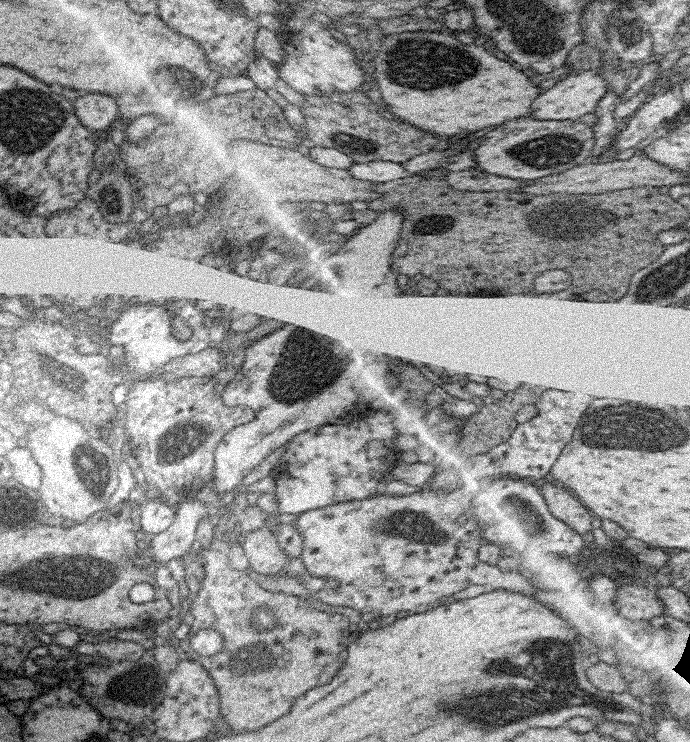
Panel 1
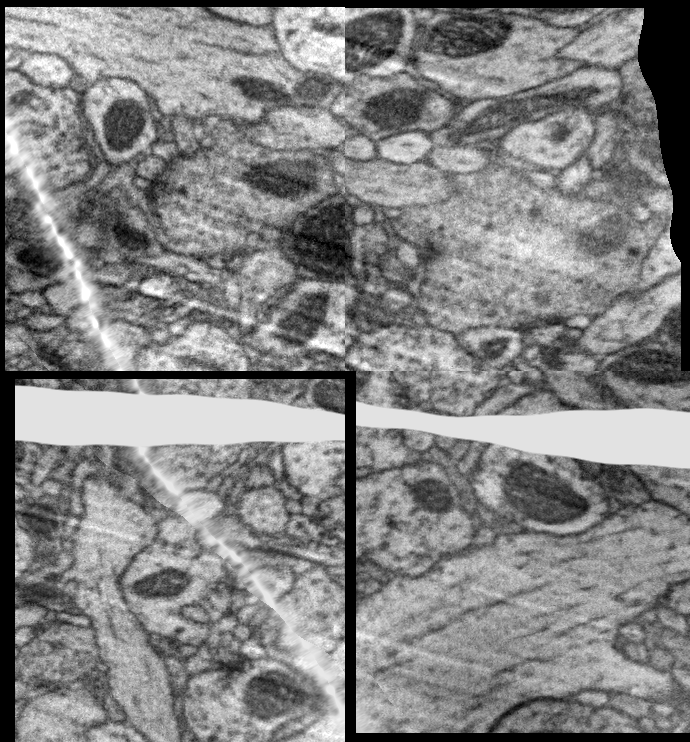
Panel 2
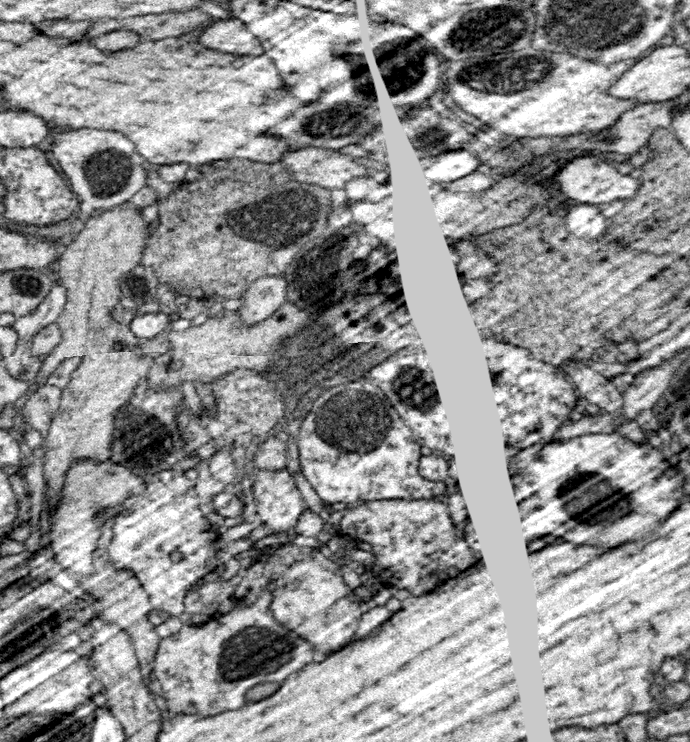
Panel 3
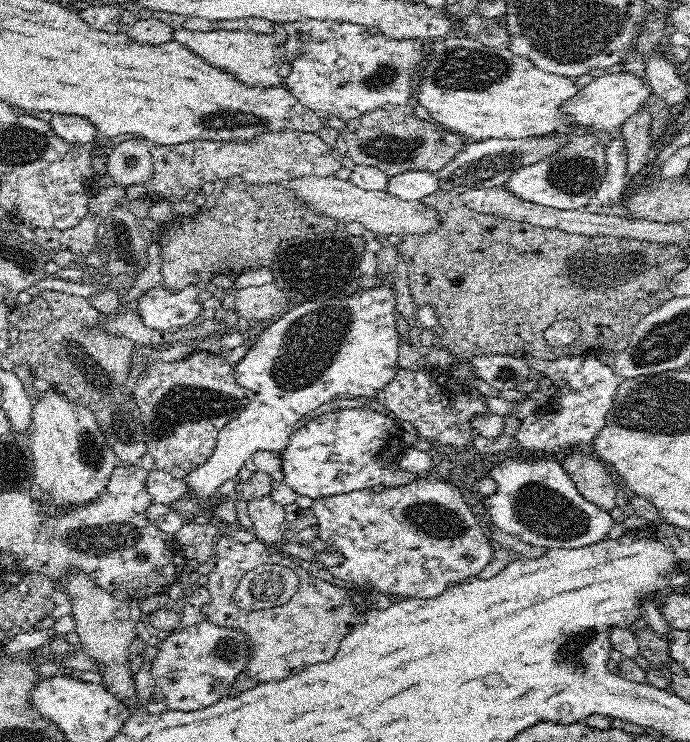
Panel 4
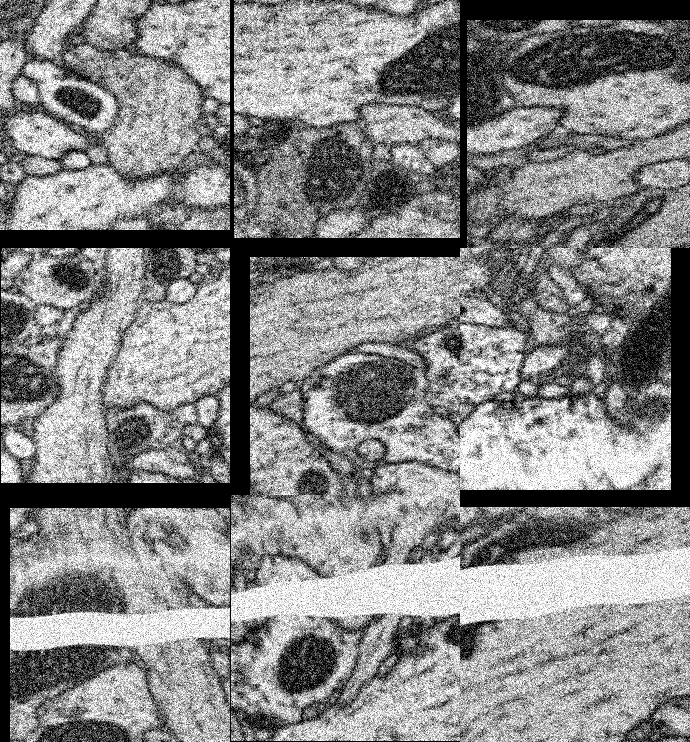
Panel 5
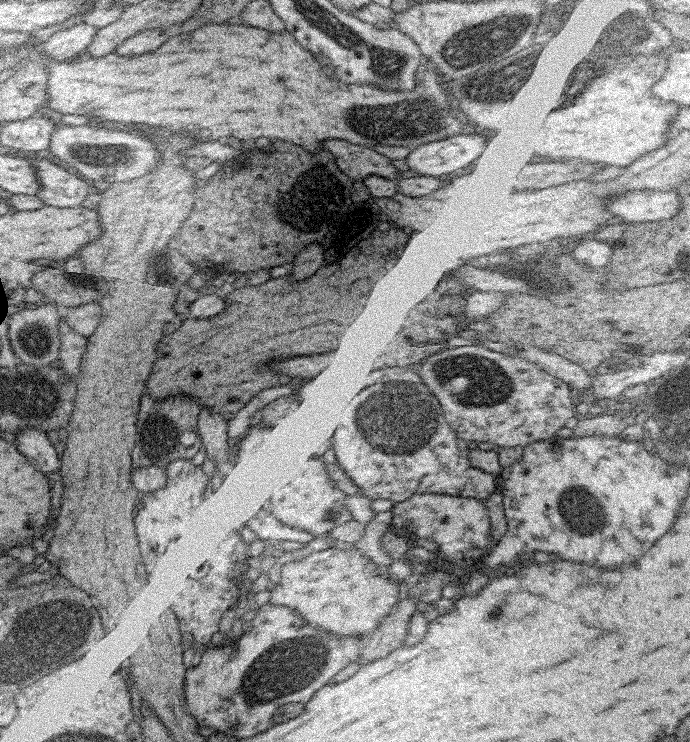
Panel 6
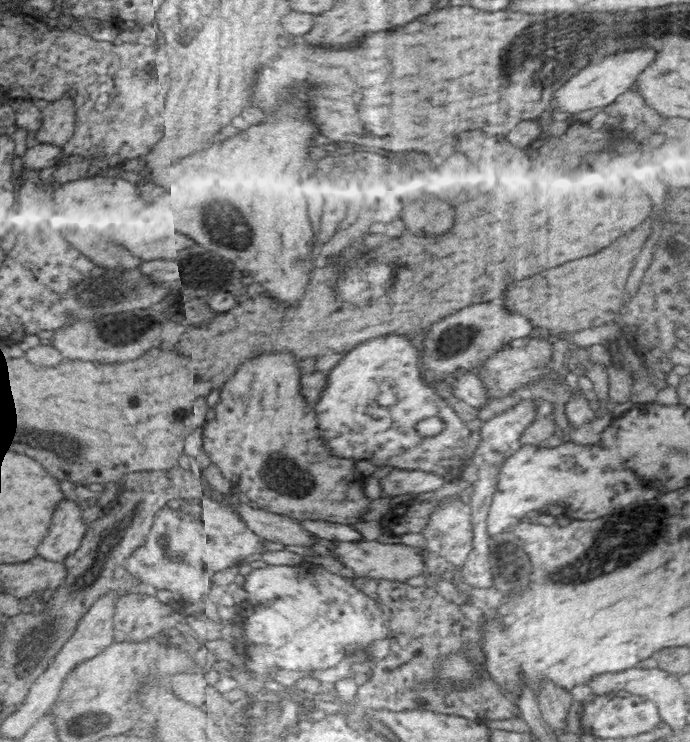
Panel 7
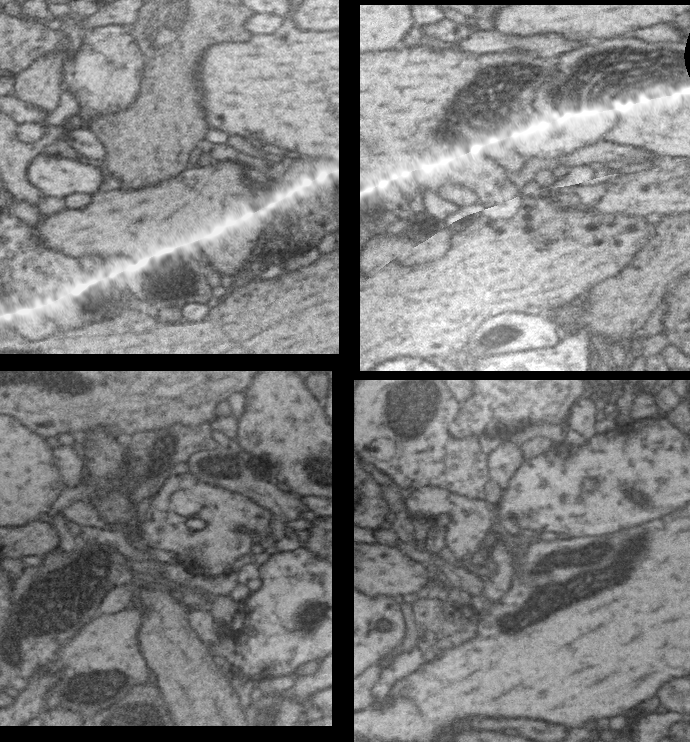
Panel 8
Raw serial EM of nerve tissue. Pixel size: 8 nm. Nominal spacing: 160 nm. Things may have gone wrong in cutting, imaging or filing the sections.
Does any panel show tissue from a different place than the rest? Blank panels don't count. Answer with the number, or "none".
none

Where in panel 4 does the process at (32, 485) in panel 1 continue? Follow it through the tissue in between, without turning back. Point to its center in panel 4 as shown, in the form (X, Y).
(15, 401)

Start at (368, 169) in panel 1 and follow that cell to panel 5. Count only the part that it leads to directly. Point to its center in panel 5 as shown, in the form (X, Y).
(526, 125)

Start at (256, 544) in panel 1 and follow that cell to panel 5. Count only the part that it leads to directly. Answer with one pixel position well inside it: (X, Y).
(272, 452)

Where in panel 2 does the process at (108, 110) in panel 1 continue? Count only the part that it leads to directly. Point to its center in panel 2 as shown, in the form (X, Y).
(48, 71)

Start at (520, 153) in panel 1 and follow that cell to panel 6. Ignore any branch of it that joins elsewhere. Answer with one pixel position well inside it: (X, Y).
(652, 206)

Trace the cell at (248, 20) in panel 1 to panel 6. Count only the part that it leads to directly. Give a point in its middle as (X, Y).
(260, 13)

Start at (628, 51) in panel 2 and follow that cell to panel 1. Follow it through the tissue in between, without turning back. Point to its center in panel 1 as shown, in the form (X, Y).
(572, 98)

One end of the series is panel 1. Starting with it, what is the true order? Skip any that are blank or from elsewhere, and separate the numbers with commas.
1, 4, 2, 3, 6, 5, 8, 7

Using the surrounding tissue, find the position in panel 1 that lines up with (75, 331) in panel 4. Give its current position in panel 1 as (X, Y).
(78, 374)

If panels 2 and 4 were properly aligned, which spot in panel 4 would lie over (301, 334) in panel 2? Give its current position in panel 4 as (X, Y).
(314, 365)

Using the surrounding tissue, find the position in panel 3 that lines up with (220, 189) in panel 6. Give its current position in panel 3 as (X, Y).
(193, 210)

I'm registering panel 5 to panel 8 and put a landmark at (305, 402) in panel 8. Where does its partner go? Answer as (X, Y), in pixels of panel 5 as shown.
(289, 410)

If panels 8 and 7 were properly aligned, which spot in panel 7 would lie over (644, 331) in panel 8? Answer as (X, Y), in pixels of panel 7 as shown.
(620, 312)

